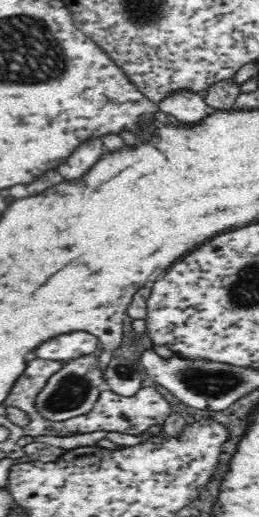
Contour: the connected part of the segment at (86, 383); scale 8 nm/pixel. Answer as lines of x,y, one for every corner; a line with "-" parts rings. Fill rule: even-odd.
97,355
79,357
69,361
67,365
62,365
62,369
47,380
45,387
37,394
35,407
45,419
65,421
89,413
105,388
105,378

